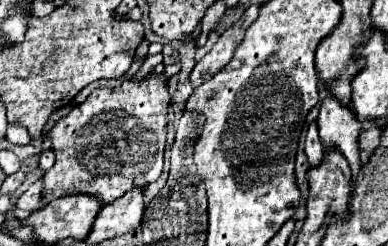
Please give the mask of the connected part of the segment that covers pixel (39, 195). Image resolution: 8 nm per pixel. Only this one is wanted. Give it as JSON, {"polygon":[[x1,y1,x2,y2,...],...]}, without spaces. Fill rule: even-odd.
{"polygon":[[39,179,37,183,33,183,33,185,19,197,17,207,19,207,19,209,27,209,27,211,37,211,37,209,45,207,45,203,43,203,43,191,45,191,45,187,43,187,43,181]]}

